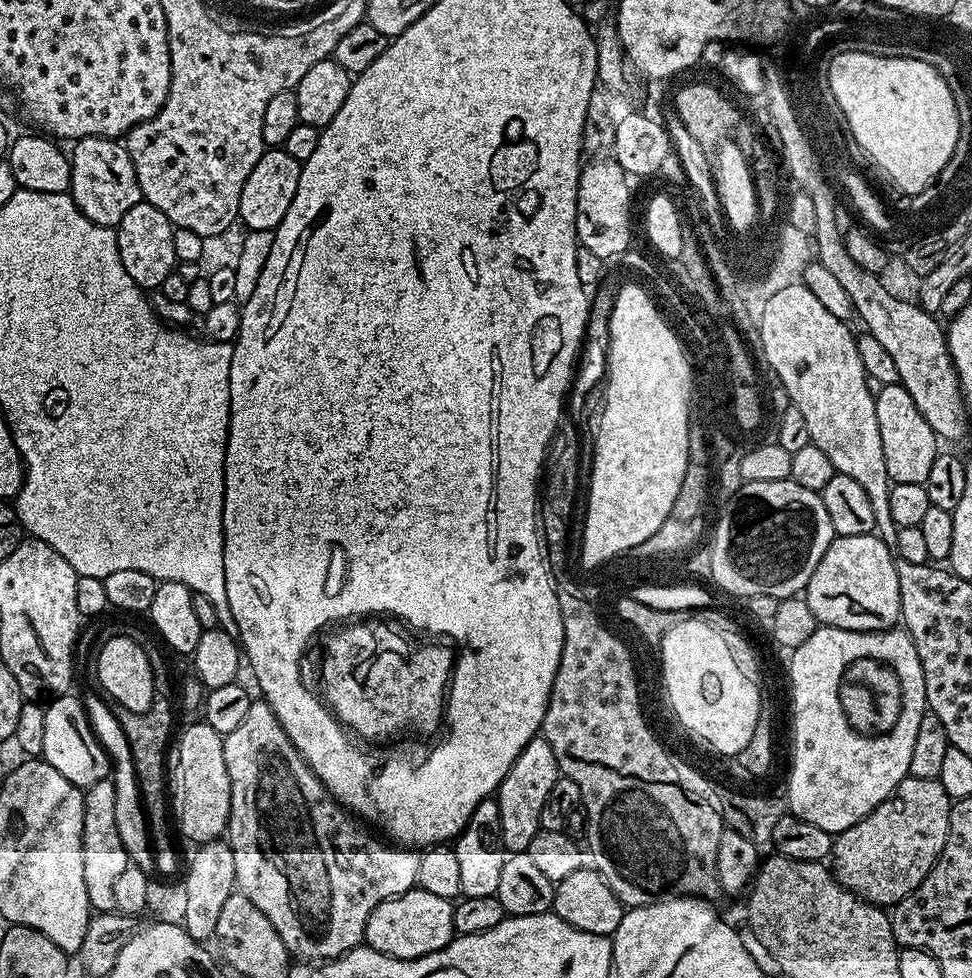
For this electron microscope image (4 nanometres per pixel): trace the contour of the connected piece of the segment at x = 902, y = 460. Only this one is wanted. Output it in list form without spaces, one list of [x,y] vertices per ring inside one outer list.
[[[901,383],[886,384],[876,397],[878,430],[882,434],[882,454],[886,458],[886,470],[892,484],[914,482],[924,484],[930,478],[930,466],[938,455],[938,437],[929,422],[919,413],[914,399]]]

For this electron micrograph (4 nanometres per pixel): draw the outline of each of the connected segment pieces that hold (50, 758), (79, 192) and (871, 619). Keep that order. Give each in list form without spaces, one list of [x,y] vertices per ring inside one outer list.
[[[65,694],[57,696],[44,708],[46,730],[44,731],[44,763],[54,766],[58,774],[62,774],[81,790],[87,790],[99,780],[107,780],[110,776],[110,761],[104,747],[96,739],[88,716],[84,712],[84,701],[78,695]]]
[[[87,136],[75,141],[70,148],[72,186],[70,195],[78,210],[90,222],[115,229],[130,206],[141,203],[136,171],[127,147],[119,139]]]
[[[879,535],[836,536],[830,542],[826,554],[822,554],[822,562],[814,566],[814,574],[810,574],[806,599],[810,610],[814,610],[814,618],[829,628],[855,632],[885,632],[887,628],[897,627],[901,615],[896,565],[893,549]]]

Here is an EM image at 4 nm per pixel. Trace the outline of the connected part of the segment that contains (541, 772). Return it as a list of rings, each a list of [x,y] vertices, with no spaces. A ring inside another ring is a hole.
[[[537,734],[528,741],[528,744],[520,751],[514,766],[506,774],[506,778],[500,784],[498,791],[495,793],[496,808],[500,811],[500,824],[498,820],[498,835],[500,843],[504,845],[509,853],[526,852],[530,842],[541,831],[540,815],[542,806],[546,806],[546,798],[550,798],[550,790],[554,790],[554,782],[561,779],[560,767],[554,758],[554,750],[550,750],[550,742],[542,734]]]

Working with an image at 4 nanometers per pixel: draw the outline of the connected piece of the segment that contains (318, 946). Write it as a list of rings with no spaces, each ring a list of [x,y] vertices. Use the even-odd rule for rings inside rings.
[[[253,702],[246,718],[233,732],[224,736],[224,757],[226,758],[226,770],[230,774],[232,783],[232,814],[228,817],[228,827],[226,829],[227,843],[232,845],[234,854],[234,870],[236,871],[236,888],[238,891],[250,898],[258,909],[262,910],[266,918],[273,923],[274,929],[285,943],[286,950],[292,958],[300,962],[323,962],[326,960],[336,960],[342,953],[350,951],[351,948],[361,947],[366,922],[370,914],[383,900],[393,900],[396,896],[409,888],[415,888],[418,884],[420,874],[421,853],[411,852],[408,848],[391,848],[388,844],[383,844],[380,840],[375,840],[362,825],[359,824],[355,815],[349,814],[334,799],[331,792],[325,788],[319,776],[312,771],[296,752],[296,747],[290,742],[286,730],[280,725],[276,718],[276,713],[266,702]]]

